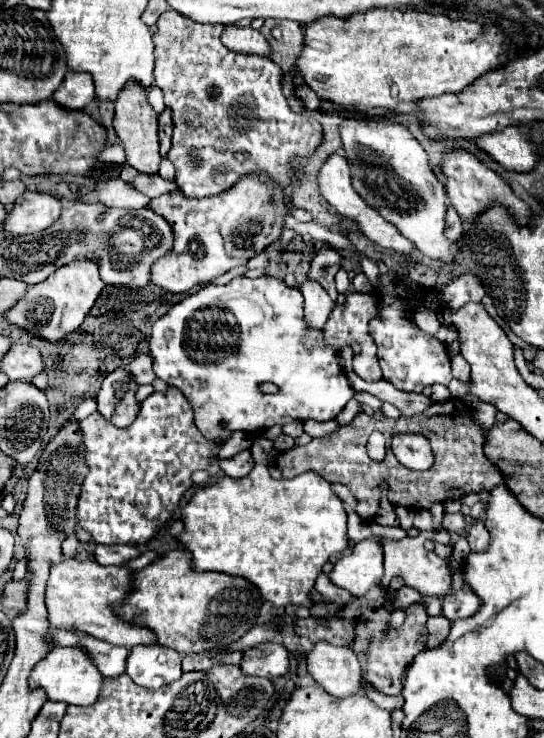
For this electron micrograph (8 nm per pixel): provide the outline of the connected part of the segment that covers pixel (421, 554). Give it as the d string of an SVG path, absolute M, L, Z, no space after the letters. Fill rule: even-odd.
M421 532L415 538L403 538L403 540L389 540L383 538L381 546L383 546L383 566L384 576L381 586L389 587L392 577L401 576L405 580L407 586L415 588L421 592L421 596L437 596L443 598L449 590L451 590L451 574L449 568L445 564L445 560L441 560L435 552L427 552L423 542L429 538L429 532Z

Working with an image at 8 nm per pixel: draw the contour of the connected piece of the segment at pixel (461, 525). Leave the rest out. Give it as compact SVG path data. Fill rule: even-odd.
M457 512L457 514L445 514L443 516L443 528L447 532L457 532L457 534L465 536L467 534L465 532L465 516L461 512Z

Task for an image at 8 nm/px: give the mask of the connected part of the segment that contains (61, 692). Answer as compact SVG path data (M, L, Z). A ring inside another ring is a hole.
M53 648L31 672L29 676L29 688L37 690L41 688L47 694L47 700L53 702L65 702L65 704L77 704L77 706L89 706L97 700L101 690L103 676L93 666L91 658L79 650L79 648Z

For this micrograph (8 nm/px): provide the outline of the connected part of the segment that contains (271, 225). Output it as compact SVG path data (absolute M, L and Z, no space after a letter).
M247 174L239 178L233 190L225 190L225 194L197 200L185 198L181 190L175 190L173 194L153 198L147 208L169 222L175 238L173 250L153 264L151 284L181 294L193 286L207 284L231 268L247 264L249 258L277 242L289 212L289 202L285 202L285 196L277 190L277 182L267 174Z

